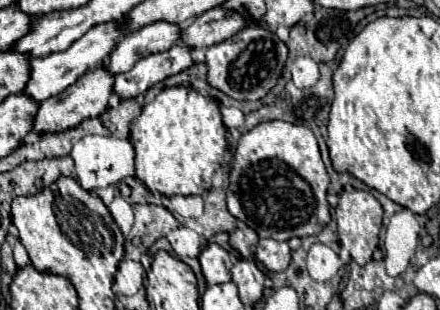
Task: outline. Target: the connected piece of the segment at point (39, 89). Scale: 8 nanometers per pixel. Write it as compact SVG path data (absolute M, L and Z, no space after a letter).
M110 21L110 25L96 25L94 29L90 29L86 33L86 37L80 37L78 41L74 41L74 45L70 45L70 49L66 49L66 51L58 51L58 53L50 53L48 57L32 59L30 61L30 79L22 93L28 95L30 99L34 99L36 103L44 101L46 97L58 95L60 91L70 87L78 77L82 77L84 73L102 65L102 61L106 61L106 57L110 55L110 49L114 49L114 43L120 37L122 37L122 31L118 31L116 23Z

